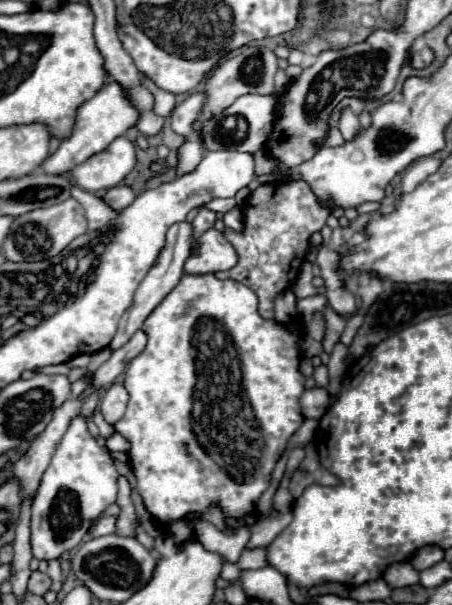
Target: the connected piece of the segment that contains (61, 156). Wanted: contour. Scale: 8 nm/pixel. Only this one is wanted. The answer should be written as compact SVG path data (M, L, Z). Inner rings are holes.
M110 82L94 98L90 98L88 102L84 102L78 108L76 126L74 126L72 136L60 144L56 154L52 154L50 158L44 160L44 170L48 174L70 172L74 166L82 164L90 156L106 150L116 138L124 136L130 128L134 128L138 124L140 116L142 116L142 112L138 112L138 108L134 108L134 104L128 100L128 90L122 88L122 84L118 84L118 82Z

